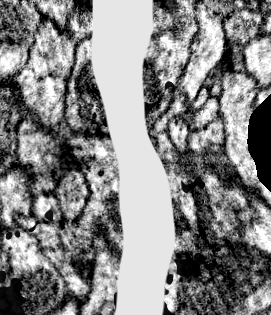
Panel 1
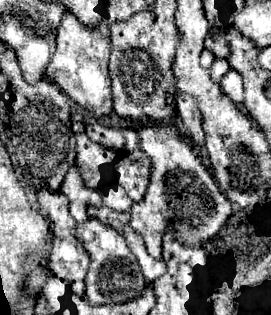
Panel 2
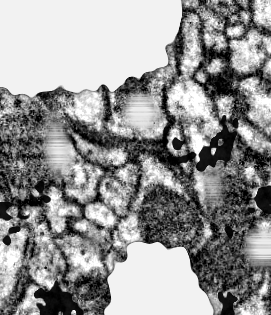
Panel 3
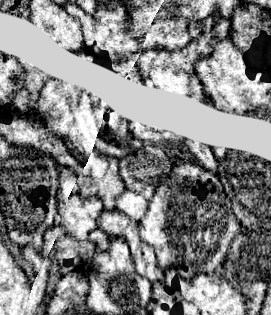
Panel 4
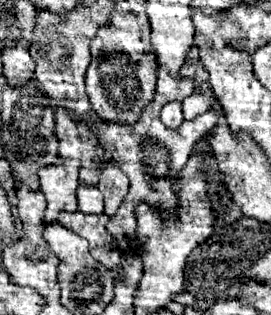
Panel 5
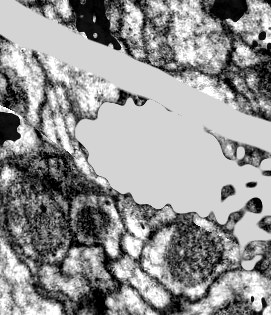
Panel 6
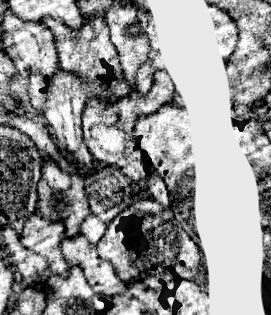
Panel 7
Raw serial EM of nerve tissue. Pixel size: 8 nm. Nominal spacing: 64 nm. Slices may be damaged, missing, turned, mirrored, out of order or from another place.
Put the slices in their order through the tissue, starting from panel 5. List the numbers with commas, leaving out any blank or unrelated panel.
5, 1, 2, 3, 4, 7, 6

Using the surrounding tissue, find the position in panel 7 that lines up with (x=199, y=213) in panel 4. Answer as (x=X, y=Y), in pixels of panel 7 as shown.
(x=154, y=235)

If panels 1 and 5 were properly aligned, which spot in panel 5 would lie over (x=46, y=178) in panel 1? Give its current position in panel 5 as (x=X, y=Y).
(x=87, y=177)

